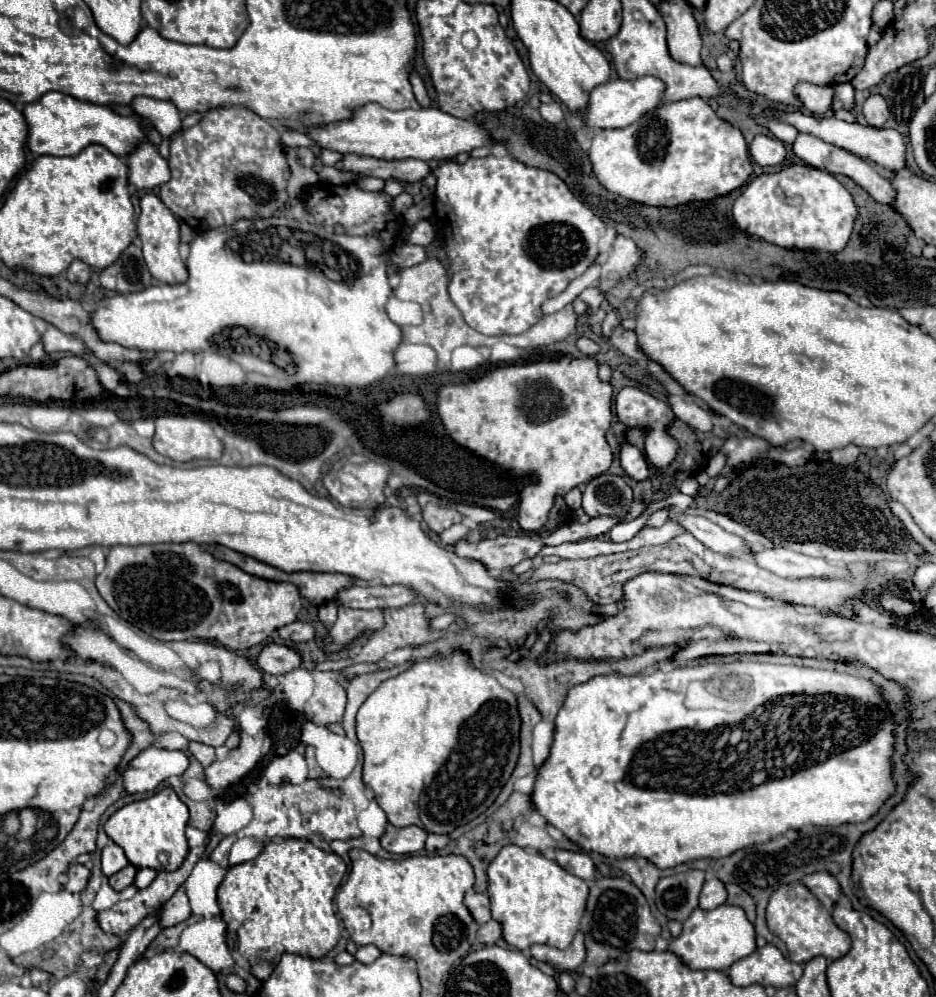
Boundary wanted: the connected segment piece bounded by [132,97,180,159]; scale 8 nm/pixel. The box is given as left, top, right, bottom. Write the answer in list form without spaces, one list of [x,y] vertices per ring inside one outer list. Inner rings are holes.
[[[136,97],[132,101],[132,107],[134,107],[134,111],[138,115],[150,119],[154,123],[154,127],[160,131],[162,145],[158,147],[158,151],[160,151],[160,155],[164,159],[168,159],[170,135],[180,129],[180,113],[178,113],[178,109],[168,101],[158,101],[158,99],[150,99],[150,97]]]

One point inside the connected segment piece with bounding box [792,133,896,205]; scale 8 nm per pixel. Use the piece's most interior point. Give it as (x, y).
(816, 153)

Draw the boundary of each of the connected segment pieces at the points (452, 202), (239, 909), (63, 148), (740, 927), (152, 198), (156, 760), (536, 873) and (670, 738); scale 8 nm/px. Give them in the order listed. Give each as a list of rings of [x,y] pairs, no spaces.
[[[344,155],[336,167],[342,171],[406,183],[418,183],[430,173],[436,177],[436,225],[446,245],[452,271],[448,293],[462,311],[464,321],[484,335],[518,335],[530,329],[544,315],[542,305],[548,299],[558,297],[572,279],[580,277],[596,261],[598,241],[606,233],[604,221],[594,215],[594,211],[586,207],[558,175],[538,167],[528,167],[510,155],[488,155],[484,159],[470,157],[466,163],[446,161],[436,169],[430,169],[426,161],[418,159],[382,161],[362,155]]]
[[[302,839],[268,841],[256,859],[230,867],[218,887],[218,905],[228,925],[226,943],[236,965],[264,981],[282,953],[324,957],[340,939],[332,899],[344,871],[346,863],[340,855]]]
[[[48,91],[38,101],[24,107],[24,119],[28,123],[28,141],[26,147],[34,155],[54,155],[54,157],[74,157],[86,145],[98,143],[104,145],[118,157],[128,155],[140,141],[146,141],[146,135],[140,129],[136,117],[120,117],[110,107],[94,105],[88,101],[74,99],[60,91]]]
[[[720,905],[716,909],[704,911],[696,909],[686,921],[680,937],[674,939],[670,947],[676,955],[688,963],[692,969],[716,969],[716,971],[726,971],[732,963],[738,959],[748,957],[752,951],[756,951],[756,933],[754,925],[748,921],[746,913],[742,907],[736,905]]]
[[[146,193],[140,199],[140,217],[136,223],[136,231],[138,237],[142,241],[142,253],[144,253],[144,261],[150,269],[150,273],[162,281],[162,283],[182,283],[188,277],[186,265],[178,255],[178,243],[180,243],[180,229],[178,229],[178,221],[172,215],[172,211],[168,211],[168,207],[164,207],[164,203],[160,201],[160,197],[156,197],[154,193]]]
[[[148,747],[142,751],[124,773],[126,793],[154,791],[162,781],[172,775],[184,775],[188,769],[188,755],[184,751],[170,751]]]
[[[506,845],[488,867],[488,895],[492,917],[502,925],[502,937],[508,945],[524,953],[534,943],[564,949],[580,927],[588,899],[588,883],[538,851]]]
[[[749,653],[705,656],[696,661],[686,661],[686,657],[673,660],[672,657],[668,671],[644,672],[630,677],[604,675],[572,687],[554,719],[550,755],[540,765],[534,791],[530,793],[532,807],[546,819],[548,825],[560,829],[582,851],[594,851],[610,859],[644,857],[658,869],[670,869],[702,857],[720,859],[732,851],[740,851],[756,843],[766,843],[768,839],[784,835],[788,829],[800,829],[804,825],[826,827],[870,819],[894,793],[894,781],[890,773],[894,723],[886,713],[886,705],[878,689],[870,681],[846,673],[796,667],[796,660],[804,660],[804,657],[793,657],[793,664],[786,665],[760,662],[758,658],[757,654]]]

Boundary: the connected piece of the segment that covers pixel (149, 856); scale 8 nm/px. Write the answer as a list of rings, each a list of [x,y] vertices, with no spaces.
[[[162,789],[160,793],[148,799],[134,801],[118,809],[106,821],[104,829],[106,835],[124,849],[128,861],[134,867],[176,871],[188,853],[188,843],[184,837],[186,823],[188,823],[188,807],[178,799],[174,789]]]

